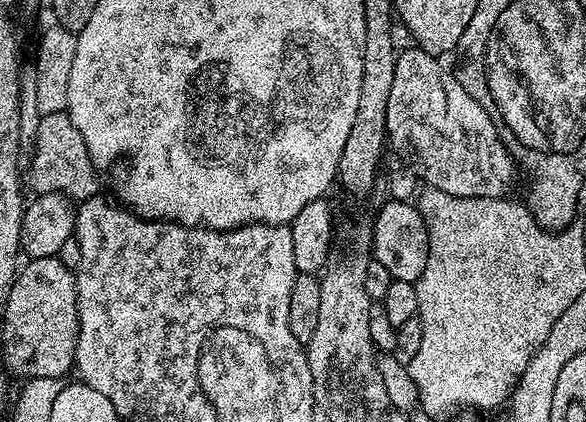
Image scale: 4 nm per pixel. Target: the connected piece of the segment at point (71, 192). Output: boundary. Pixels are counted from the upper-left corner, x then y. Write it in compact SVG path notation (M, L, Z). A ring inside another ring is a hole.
M66 111L42 116L30 155L33 192L40 195L61 194L72 201L92 199L94 195L100 194L100 172L89 157L89 149L85 149L85 141L81 138L81 133L77 133L77 125L73 125Z

